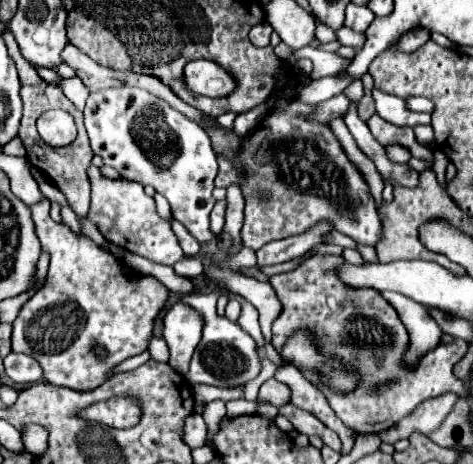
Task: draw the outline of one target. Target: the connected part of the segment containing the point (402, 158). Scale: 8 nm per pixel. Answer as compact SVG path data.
M391 144L387 146L387 154L389 154L389 159L397 163L408 162L411 158L411 154L407 148L401 148L399 144Z

